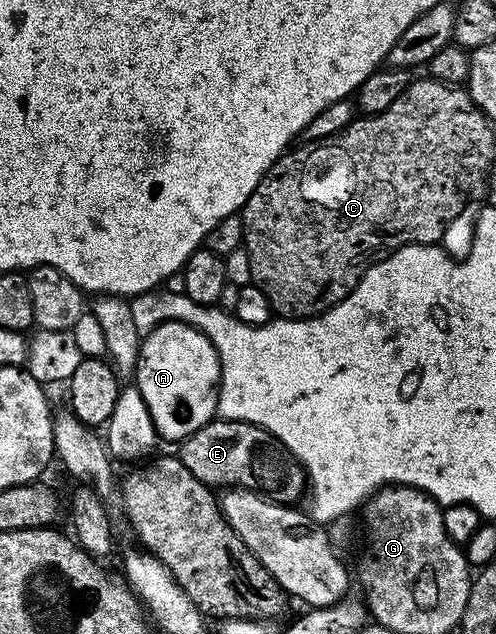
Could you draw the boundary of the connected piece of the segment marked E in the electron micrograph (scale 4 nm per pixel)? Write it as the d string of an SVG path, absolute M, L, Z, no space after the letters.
M216 417L183 439L178 447L177 457L206 486L253 490L270 498L272 502L298 503L298 498L302 494L304 497L305 487L308 485L303 466L279 443L278 438L248 422Z

